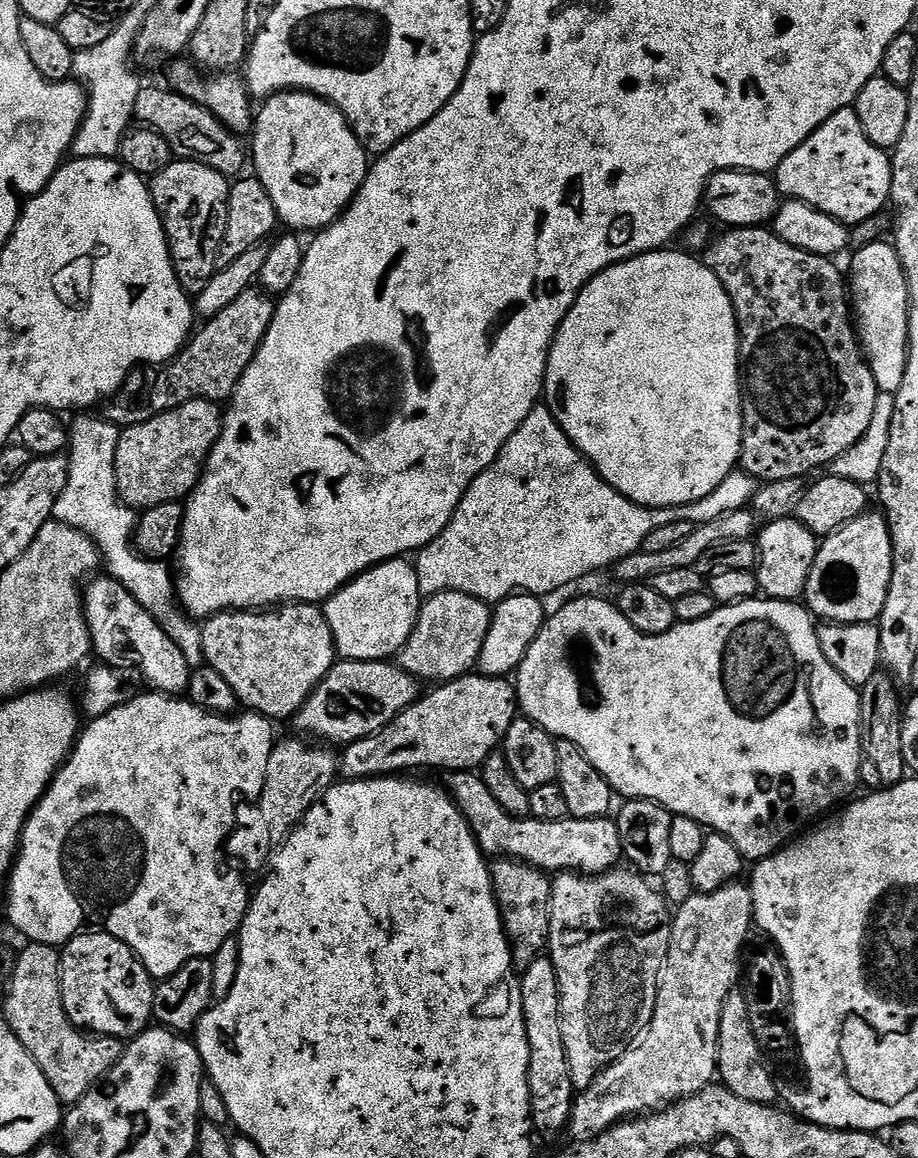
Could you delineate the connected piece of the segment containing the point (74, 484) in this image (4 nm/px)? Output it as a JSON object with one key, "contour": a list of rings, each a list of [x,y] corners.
{"contour":[[[80,414],[76,421],[70,424],[70,455],[68,456],[68,481],[58,498],[58,502],[52,511],[53,517],[61,520],[63,524],[74,526],[82,534],[86,534],[96,543],[96,549],[100,551],[100,559],[106,565],[107,575],[111,576],[154,618],[154,622],[165,626],[180,624],[186,620],[186,613],[178,606],[176,597],[176,586],[174,583],[174,572],[168,569],[169,565],[163,560],[148,560],[145,556],[139,555],[134,547],[134,533],[136,530],[137,513],[123,503],[116,489],[116,471],[114,462],[118,454],[118,438],[121,429],[108,420],[96,414]]]}

